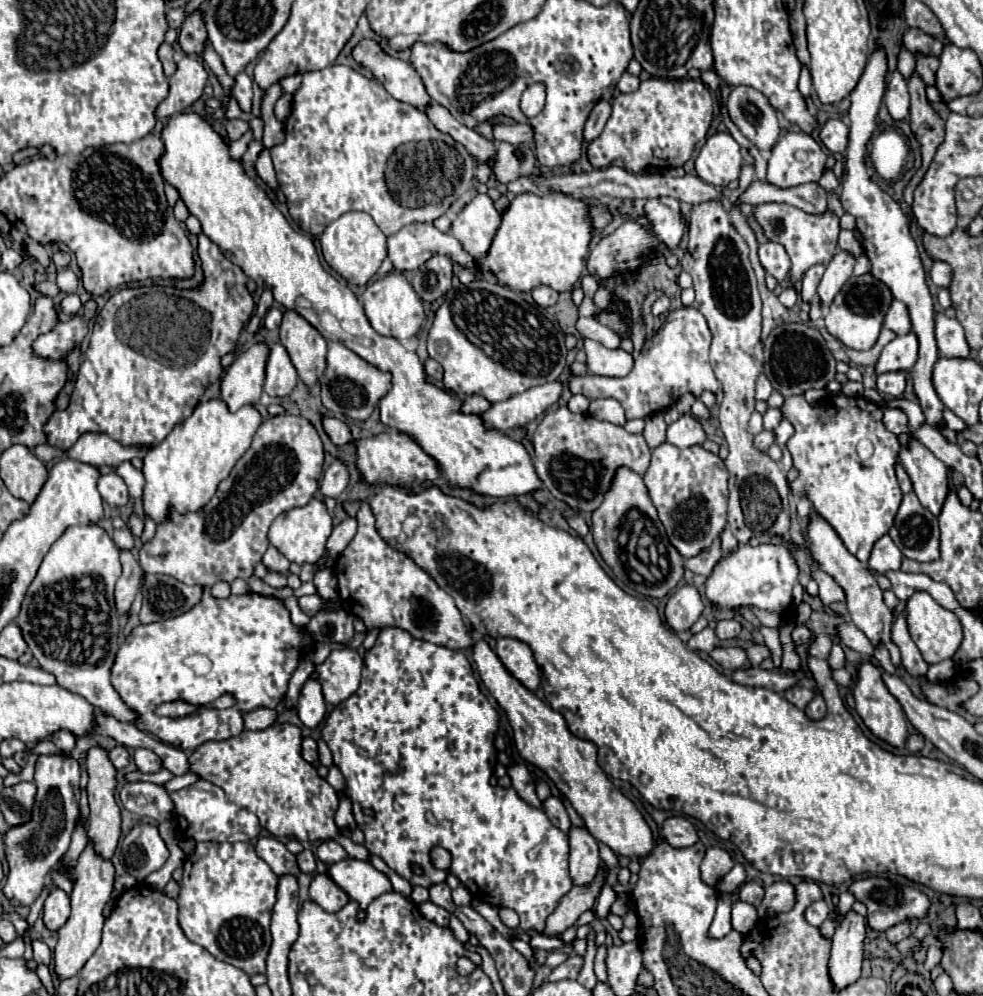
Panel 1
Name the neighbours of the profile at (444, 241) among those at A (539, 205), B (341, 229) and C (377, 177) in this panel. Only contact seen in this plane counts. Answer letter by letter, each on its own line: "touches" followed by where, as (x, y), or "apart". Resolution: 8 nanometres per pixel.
A: touches (487, 270)
B: touches (387, 246)
C: touches (409, 224)

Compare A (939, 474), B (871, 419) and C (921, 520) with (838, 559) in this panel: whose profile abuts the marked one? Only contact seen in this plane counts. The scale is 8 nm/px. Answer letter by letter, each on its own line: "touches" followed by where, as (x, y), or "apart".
A: apart
B: touches (839, 536)
C: apart

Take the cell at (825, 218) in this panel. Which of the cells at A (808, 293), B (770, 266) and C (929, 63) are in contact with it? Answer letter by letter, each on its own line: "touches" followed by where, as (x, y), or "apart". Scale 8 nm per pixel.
A: touches (809, 268)
B: touches (786, 254)
C: apart

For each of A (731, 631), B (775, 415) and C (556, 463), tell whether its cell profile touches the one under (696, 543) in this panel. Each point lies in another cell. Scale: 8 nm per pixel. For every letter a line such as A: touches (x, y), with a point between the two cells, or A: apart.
A: apart
B: apart
C: touches (649, 463)

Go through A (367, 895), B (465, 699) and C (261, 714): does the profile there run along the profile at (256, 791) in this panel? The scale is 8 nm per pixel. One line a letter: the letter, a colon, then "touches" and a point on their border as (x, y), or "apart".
A: touches (358, 858)
B: touches (366, 848)
C: touches (260, 729)

